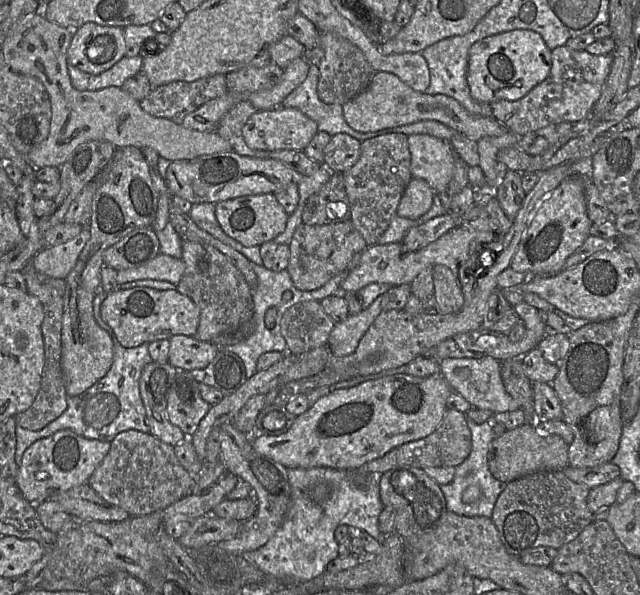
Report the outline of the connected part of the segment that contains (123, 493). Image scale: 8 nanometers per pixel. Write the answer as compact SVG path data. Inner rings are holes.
M137 430L119 433L110 443L111 447L103 461L90 476L87 483L107 502L125 510L131 517L162 511L195 491L196 476L189 473L178 461L174 446Z

